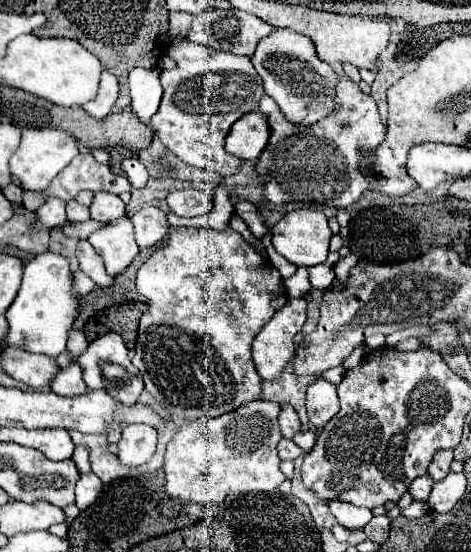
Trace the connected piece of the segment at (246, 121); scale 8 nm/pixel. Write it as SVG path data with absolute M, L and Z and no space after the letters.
M253 111L241 117L237 125L233 125L229 137L225 139L225 151L237 159L253 161L259 157L267 139L269 139L269 129L267 129L265 115Z

